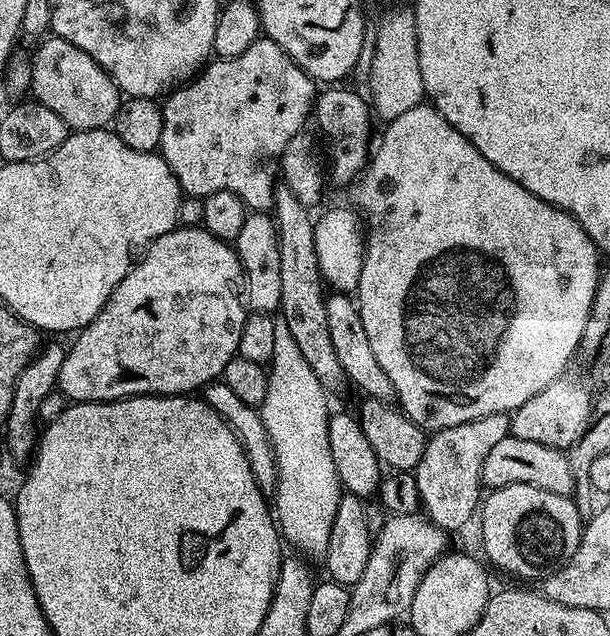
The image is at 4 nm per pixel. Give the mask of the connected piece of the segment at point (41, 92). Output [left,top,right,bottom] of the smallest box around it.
[29,37,124,131]

